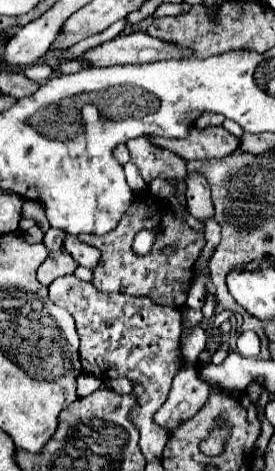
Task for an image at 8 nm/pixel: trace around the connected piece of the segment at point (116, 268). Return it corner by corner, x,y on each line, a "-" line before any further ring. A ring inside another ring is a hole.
136,194
122,220
108,234
80,234
78,238
100,250
100,264
92,268
92,284
102,292
118,292
128,296
148,296
154,304
180,310
186,304
186,294
194,278
194,264
206,244
204,234
190,230
182,220
172,216
166,202
152,200
150,194
-
152,228
156,232
156,248
148,256
136,256
132,252
132,240
136,232
-
172,248
172,252
166,252

